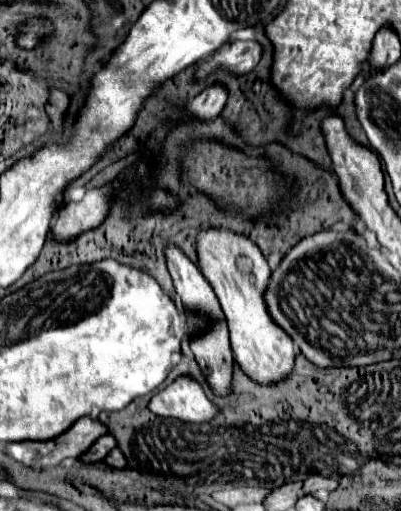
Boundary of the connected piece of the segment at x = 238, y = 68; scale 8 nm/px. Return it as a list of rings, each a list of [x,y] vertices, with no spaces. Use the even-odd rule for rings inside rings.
[[[251,39],[251,41],[229,41],[219,51],[213,53],[213,57],[205,63],[201,63],[197,77],[205,77],[217,67],[225,67],[233,73],[249,73],[261,59],[263,47]]]

